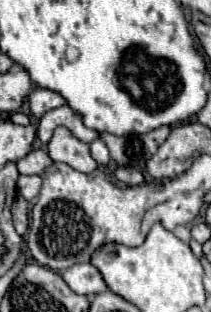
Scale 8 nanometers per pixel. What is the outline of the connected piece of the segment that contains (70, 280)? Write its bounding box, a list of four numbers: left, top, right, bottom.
[62,264,106,296]

